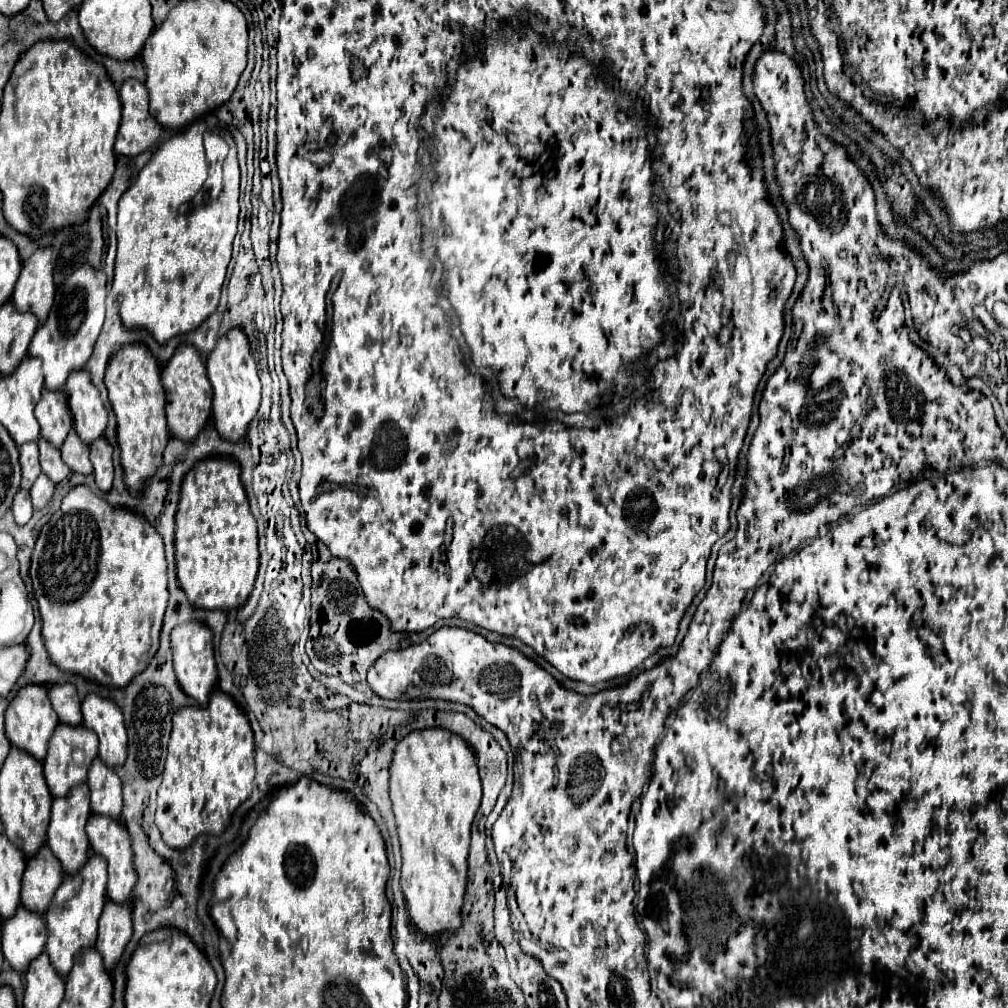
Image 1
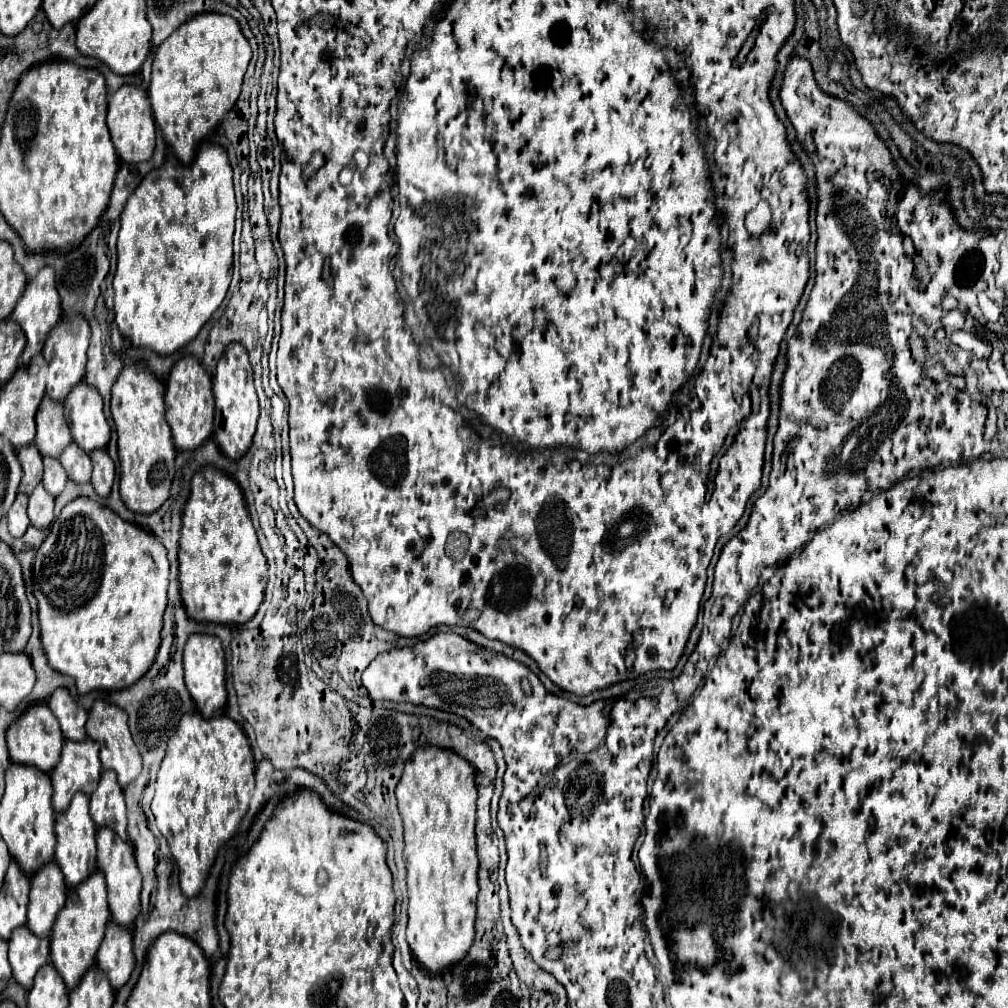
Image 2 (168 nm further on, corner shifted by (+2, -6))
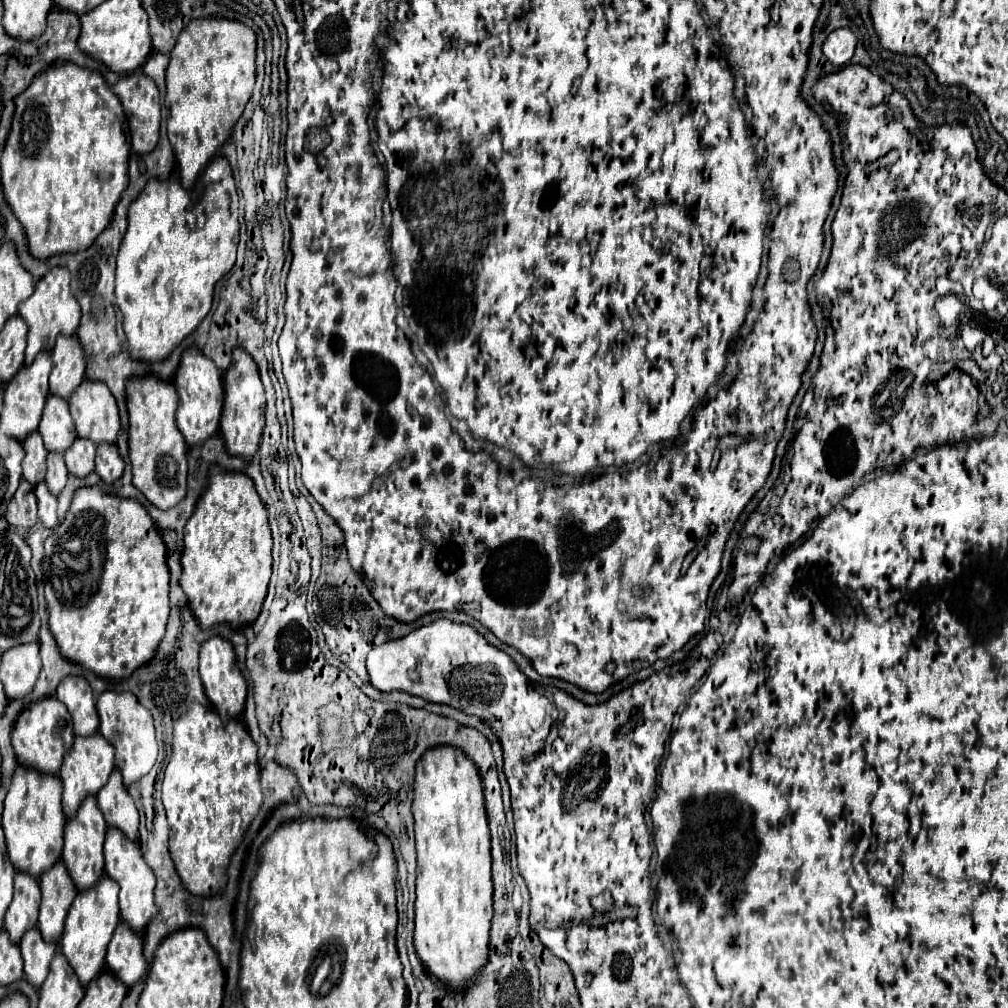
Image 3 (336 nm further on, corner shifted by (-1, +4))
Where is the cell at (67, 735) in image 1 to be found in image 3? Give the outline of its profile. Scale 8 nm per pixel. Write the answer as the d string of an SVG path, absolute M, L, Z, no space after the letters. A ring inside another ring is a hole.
M94 733L90 737L78 737L78 735L74 737L74 745L70 747L70 753L66 753L62 769L58 773L62 781L62 807L68 819L74 817L80 801L86 795L98 793L98 789L108 781L112 769L114 769L114 747L100 733Z

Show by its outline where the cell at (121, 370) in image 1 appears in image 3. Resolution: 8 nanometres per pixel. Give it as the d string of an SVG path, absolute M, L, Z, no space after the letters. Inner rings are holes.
M156 375L146 377L132 377L126 383L126 409L130 417L128 427L128 455L132 463L132 485L142 491L142 495L158 509L170 509L186 495L186 441L176 427L176 407L178 407L178 393L172 381L164 381Z

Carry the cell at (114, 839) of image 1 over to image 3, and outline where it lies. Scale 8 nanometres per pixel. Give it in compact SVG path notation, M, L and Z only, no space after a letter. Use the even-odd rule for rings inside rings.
M108 827L106 831L106 841L104 841L104 869L110 879L114 879L120 885L120 915L122 919L136 931L142 933L146 923L156 915L156 905L154 905L154 873L146 865L140 845L136 841L130 841L120 829Z

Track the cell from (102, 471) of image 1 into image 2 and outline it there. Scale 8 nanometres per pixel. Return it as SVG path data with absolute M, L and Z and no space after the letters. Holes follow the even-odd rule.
M105 449L93 451L91 453L91 461L93 461L93 487L95 493L101 497L107 497L111 493L111 485L115 479L115 463L113 459L107 455Z

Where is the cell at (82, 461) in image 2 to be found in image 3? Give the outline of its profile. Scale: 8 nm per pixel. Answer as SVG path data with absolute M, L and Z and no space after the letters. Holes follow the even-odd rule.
M76 439L74 445L64 453L68 471L76 477L86 477L94 469L94 455L96 455L96 445L92 441Z

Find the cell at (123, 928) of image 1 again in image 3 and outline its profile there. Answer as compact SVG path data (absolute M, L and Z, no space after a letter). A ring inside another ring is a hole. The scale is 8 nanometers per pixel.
M120 921L112 935L106 953L106 963L126 987L132 987L146 973L146 961L142 955L142 935L134 933L126 925L126 921Z

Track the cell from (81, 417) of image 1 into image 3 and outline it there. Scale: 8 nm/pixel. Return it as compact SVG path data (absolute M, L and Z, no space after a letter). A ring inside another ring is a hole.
M84 379L70 395L70 415L78 437L98 443L114 443L120 431L120 415L116 399L102 381Z

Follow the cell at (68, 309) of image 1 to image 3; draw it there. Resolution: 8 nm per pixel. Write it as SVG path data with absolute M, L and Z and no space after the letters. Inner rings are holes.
M60 335L52 349L52 361L54 361L54 367L50 373L50 393L54 393L62 399L68 399L68 395L84 381L84 365L86 363L84 363L84 349L82 349L80 341L76 337Z

